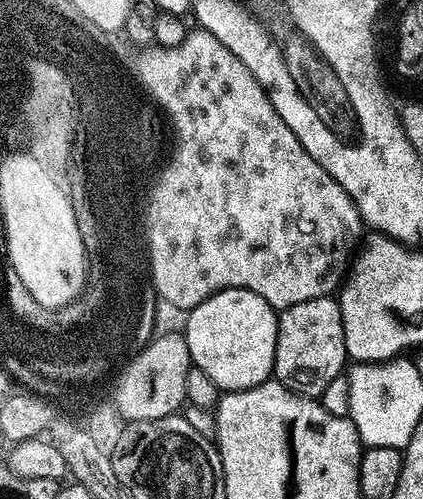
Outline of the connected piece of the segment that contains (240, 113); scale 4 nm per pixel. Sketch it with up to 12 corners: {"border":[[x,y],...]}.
{"border":[[241,61],[139,63],[175,130],[155,293],[331,295],[365,224]]}

